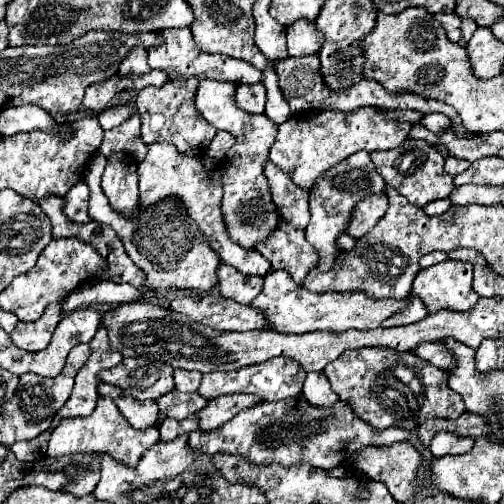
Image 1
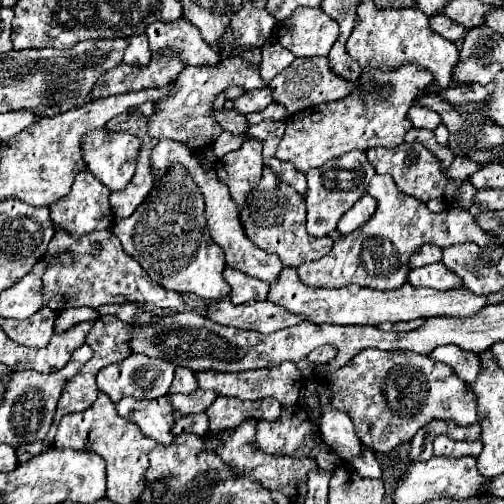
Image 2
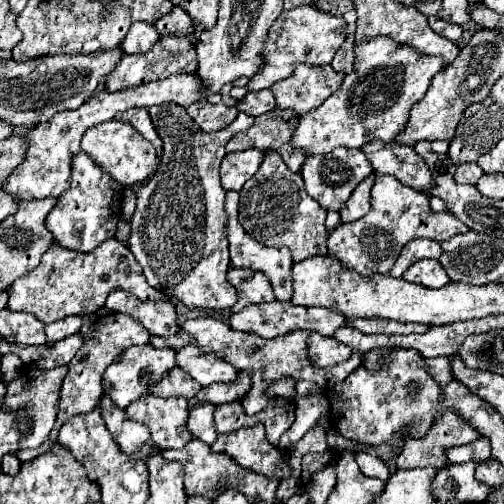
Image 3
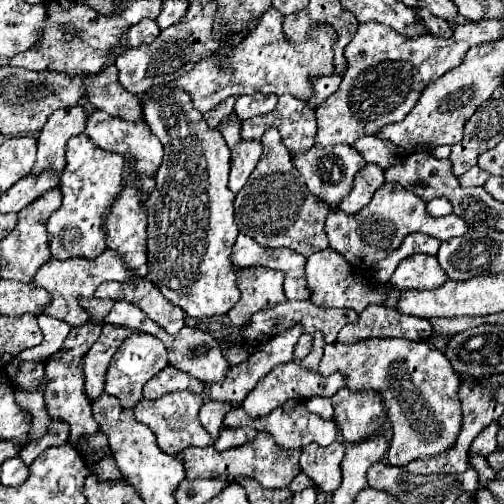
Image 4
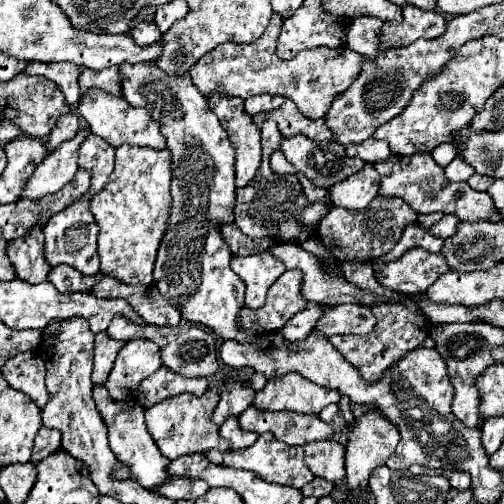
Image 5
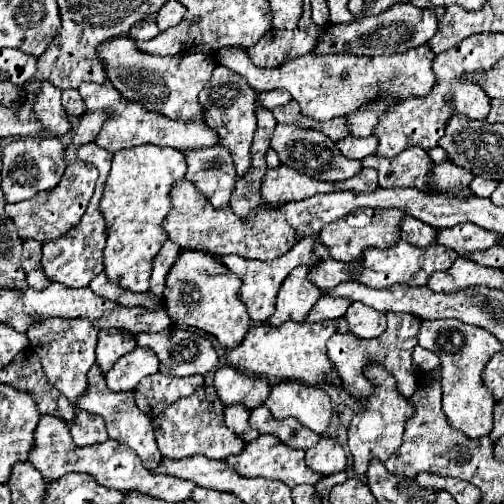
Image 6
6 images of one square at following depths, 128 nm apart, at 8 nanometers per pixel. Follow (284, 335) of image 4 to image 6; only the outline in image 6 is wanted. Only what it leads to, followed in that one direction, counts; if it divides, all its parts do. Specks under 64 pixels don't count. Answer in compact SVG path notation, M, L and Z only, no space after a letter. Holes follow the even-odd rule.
M322 296L314 308L312 308L312 314L308 314L308 318L304 322L320 322L320 320L336 320L340 316L344 316L344 312L348 310L348 306L352 304L352 300L348 298L334 298L334 296Z

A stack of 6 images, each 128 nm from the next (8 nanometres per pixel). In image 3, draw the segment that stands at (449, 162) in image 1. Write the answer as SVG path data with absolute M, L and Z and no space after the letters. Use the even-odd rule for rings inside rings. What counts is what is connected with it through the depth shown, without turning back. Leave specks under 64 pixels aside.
M470 162L470 164L460 164L460 166L456 168L454 180L456 180L458 184L476 184L482 174L484 174L484 172L480 170L478 164L472 164L472 162Z

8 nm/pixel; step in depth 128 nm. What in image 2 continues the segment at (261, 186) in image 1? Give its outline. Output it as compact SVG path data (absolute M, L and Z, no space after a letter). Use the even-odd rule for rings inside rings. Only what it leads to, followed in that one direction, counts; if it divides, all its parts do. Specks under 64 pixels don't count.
M220 110L220 112L214 112L214 118L222 124L224 130L228 132L236 132L236 134L244 134L246 128L248 128L248 122L242 114L238 114L236 110ZM256 140L244 142L240 150L230 152L228 156L218 160L216 174L230 188L230 194L236 200L238 210L244 204L244 196L260 182L262 168L262 152Z

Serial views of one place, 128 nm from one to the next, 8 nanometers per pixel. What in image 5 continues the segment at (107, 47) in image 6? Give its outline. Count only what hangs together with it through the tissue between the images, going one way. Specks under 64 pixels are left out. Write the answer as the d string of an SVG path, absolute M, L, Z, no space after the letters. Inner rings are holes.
M154 60L130 64L122 62L120 70L120 86L122 96L132 106L148 108L154 120L162 120L164 136L168 138L168 150L172 152L172 210L170 210L170 224L166 236L160 242L156 268L154 268L154 284L158 286L160 294L180 312L180 316L188 322L204 324L212 328L222 340L238 340L238 342L254 342L258 337L242 332L238 326L238 314L244 306L244 282L236 272L230 268L232 254L228 252L228 244L220 240L220 232L216 232L216 224L234 224L234 148L208 108L206 98L196 90L190 74L170 76L164 74Z

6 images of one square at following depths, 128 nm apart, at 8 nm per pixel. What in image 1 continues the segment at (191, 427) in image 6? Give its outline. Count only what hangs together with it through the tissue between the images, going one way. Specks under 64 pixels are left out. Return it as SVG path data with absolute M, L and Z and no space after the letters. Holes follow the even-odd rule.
M100 384L98 394L110 396L116 402L118 410L126 416L126 420L134 428L150 428L150 426L158 426L160 422L158 404L152 400L148 402L134 400L132 396L128 396L128 392L120 392L120 388L110 388L110 384Z

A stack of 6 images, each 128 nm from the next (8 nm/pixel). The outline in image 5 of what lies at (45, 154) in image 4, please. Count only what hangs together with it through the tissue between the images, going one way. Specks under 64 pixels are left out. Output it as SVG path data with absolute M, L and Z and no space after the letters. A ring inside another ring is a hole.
M64 114L60 118L60 122L56 124L56 128L48 136L48 152L52 152L54 148L58 148L64 140L70 140L72 136L76 136L78 130L80 130L78 118L74 114Z

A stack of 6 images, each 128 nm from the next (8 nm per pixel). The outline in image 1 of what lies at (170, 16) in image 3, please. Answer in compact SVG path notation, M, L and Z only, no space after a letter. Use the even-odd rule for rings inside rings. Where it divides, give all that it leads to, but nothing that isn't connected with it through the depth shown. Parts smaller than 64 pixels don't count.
M166 28L166 30L160 30L158 34L162 36L162 44L154 46L154 48L148 48L148 64L150 64L150 68L158 68L158 70L168 72L170 78L176 78L176 76L188 78L188 76L194 74L194 76L198 76L202 80L204 78L224 80L224 82L228 80L228 82L236 82L236 84L262 82L262 72L256 70L252 64L248 64L244 60L236 60L236 58L224 56L224 54L206 54L206 52L202 52L194 44L190 28L180 28L180 30Z

